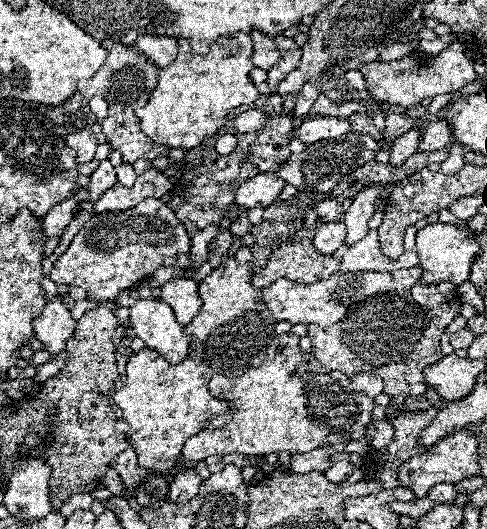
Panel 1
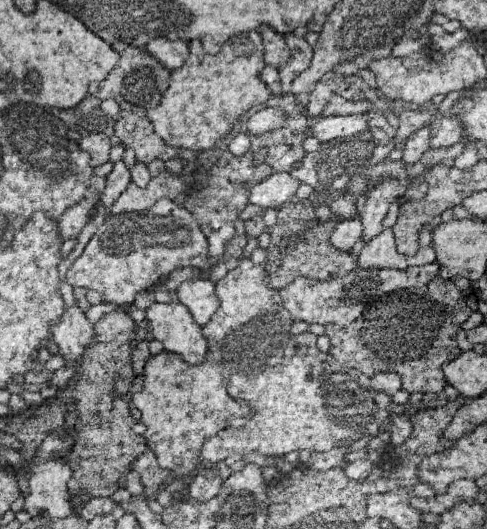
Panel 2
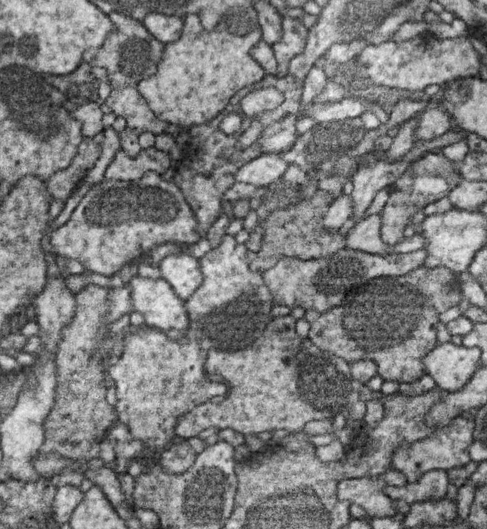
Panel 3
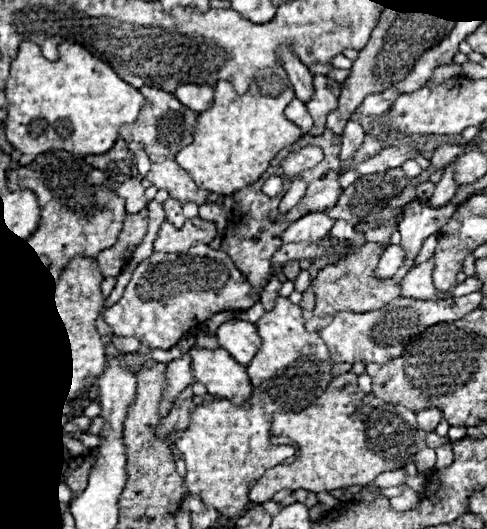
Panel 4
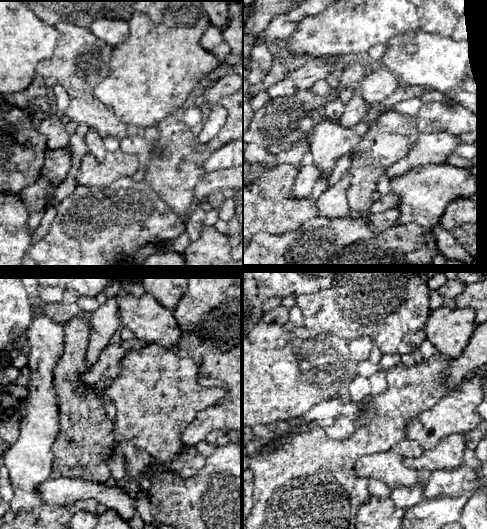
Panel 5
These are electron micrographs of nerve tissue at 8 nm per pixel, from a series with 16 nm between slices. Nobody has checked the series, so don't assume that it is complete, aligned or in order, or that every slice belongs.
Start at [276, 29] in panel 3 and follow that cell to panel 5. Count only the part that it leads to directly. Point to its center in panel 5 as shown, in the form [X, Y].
[218, 9]

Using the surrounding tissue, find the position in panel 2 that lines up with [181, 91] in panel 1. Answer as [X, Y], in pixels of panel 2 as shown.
[193, 92]

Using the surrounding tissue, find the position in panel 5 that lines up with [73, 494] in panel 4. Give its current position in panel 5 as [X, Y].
[5, 445]

